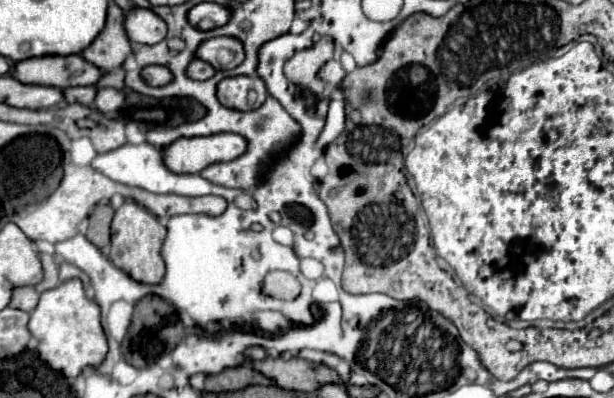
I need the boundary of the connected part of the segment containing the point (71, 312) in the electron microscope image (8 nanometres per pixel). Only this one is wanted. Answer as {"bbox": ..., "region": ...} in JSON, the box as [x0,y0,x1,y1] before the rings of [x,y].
{"bbox":[28,279,108,377],"region":[[[68,279],[54,289],[42,291],[36,309],[30,313],[28,329],[38,341],[36,349],[40,357],[66,377],[76,377],[86,367],[98,365],[108,351],[106,335],[100,325],[100,307],[86,299],[80,279]]]}

